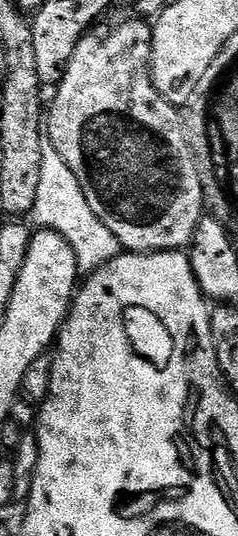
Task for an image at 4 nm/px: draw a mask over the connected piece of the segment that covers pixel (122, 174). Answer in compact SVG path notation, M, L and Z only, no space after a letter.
M144 19L121 20L118 24L109 24L106 28L97 26L92 29L75 46L75 54L71 54L71 62L65 68L65 77L56 85L53 96L53 105L47 108L47 139L54 143L55 150L59 152L63 161L71 168L71 172L78 179L87 203L100 222L107 226L118 239L120 247L127 252L179 252L188 249L193 243L193 235L201 217L206 215L204 208L203 189L199 186L192 168L191 154L188 152L186 139L183 138L183 122L181 113L171 102L167 102L155 90L153 75L149 69L151 50L153 49L153 29Z

